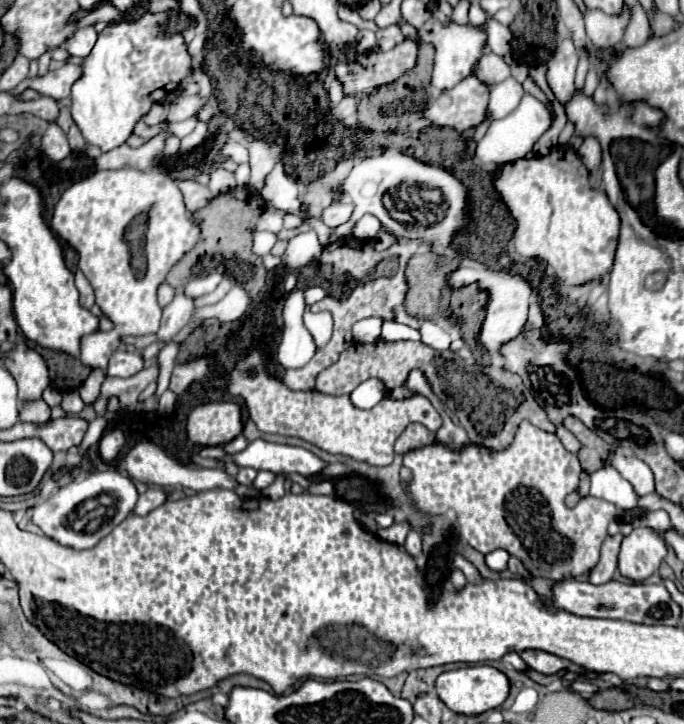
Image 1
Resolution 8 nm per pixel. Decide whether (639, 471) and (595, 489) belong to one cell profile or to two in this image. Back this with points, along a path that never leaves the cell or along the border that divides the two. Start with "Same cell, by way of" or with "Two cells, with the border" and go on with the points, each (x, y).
Two cells, with the border (607, 464), (613, 465), (618, 470), (618, 473), (628, 483), (632, 484), (634, 491), (639, 496)

